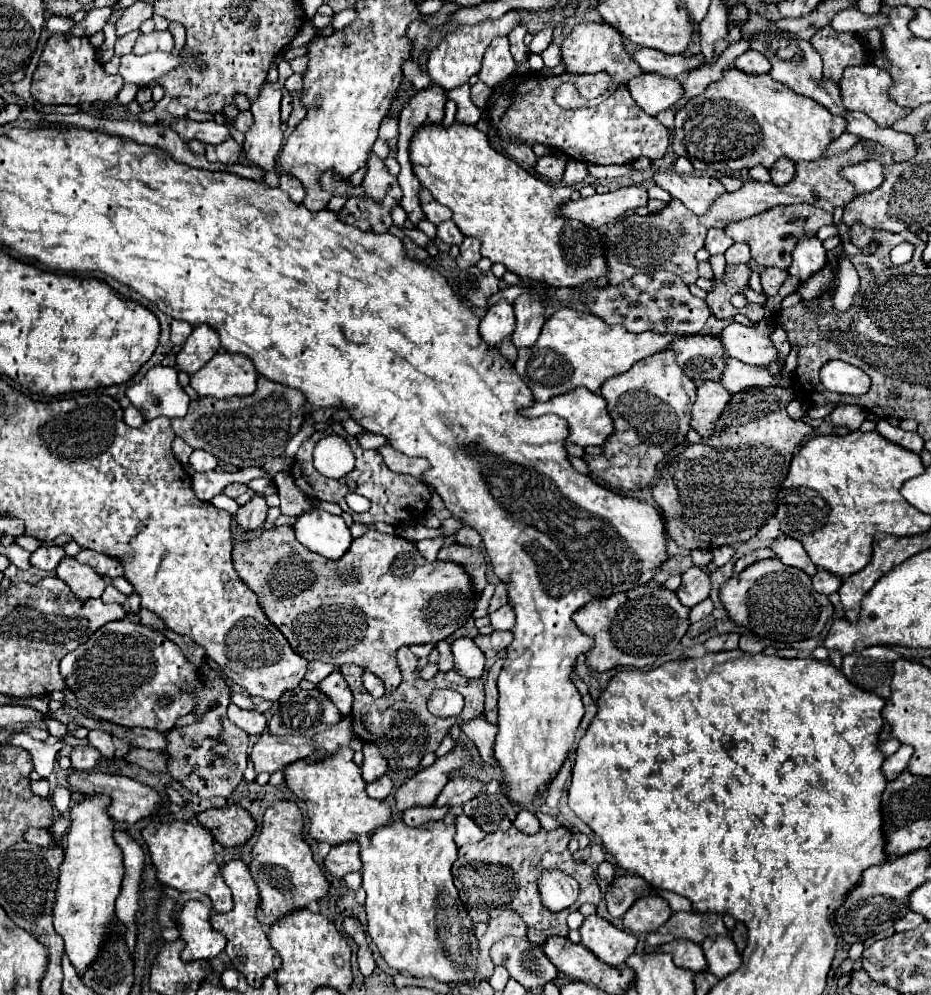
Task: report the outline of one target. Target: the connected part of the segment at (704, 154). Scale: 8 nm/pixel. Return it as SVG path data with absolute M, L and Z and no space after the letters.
M727 69L721 81L715 81L707 87L703 95L697 95L687 101L683 109L675 113L675 133L673 133L673 151L681 157L687 157L695 171L741 171L761 165L771 169L779 157L789 157L793 163L821 159L827 147L843 135L847 123L841 117L835 117L821 103L811 97L797 95L795 91L773 81L771 75L747 75L739 69Z

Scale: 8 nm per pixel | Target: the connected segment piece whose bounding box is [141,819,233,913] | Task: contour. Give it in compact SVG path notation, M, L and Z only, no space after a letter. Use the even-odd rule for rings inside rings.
M175 819L169 823L149 823L141 831L141 835L149 847L149 855L151 855L153 867L157 871L159 883L163 883L165 887L173 887L177 891L205 893L213 901L213 909L217 913L225 913L233 907L231 889L221 879L219 869L217 869L219 865L215 861L213 837L205 827L191 825L189 821L183 821L183 819ZM213 861L215 861L215 867L209 867L209 865L213 865Z

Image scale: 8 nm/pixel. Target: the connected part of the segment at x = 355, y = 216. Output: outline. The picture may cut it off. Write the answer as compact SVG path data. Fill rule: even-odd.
M369 151L369 159L367 159L367 173L365 173L365 179L363 179L363 195L361 197L353 197L353 199L347 199L347 203L343 205L343 209L337 213L337 217L347 223L347 225L353 225L361 231L369 231L369 233L387 233L389 227L393 225L393 219L391 219L391 209L399 207L401 203L401 185L397 181L397 177L393 177L383 159L377 157L373 151Z

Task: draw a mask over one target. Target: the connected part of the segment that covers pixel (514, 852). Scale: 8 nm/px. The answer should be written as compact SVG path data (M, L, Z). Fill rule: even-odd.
M511 827L509 831L487 833L485 839L481 839L479 843L459 847L459 857L453 863L453 879L459 891L459 899L467 907L471 919L475 923L479 921L487 923L491 917L499 915L499 911L513 909L527 923L527 939L533 945L541 945L549 935L567 937L569 933L565 921L567 915L577 911L579 905L583 903L601 901L599 885L595 885L595 871L591 869L591 865L579 863L571 857L571 851L567 849L569 839L571 839L569 829L557 829L557 831L541 829L537 835L525 835L515 827ZM551 869L571 875L581 889L577 903L573 903L563 911L551 911L541 903L537 879L543 871L551 871Z

